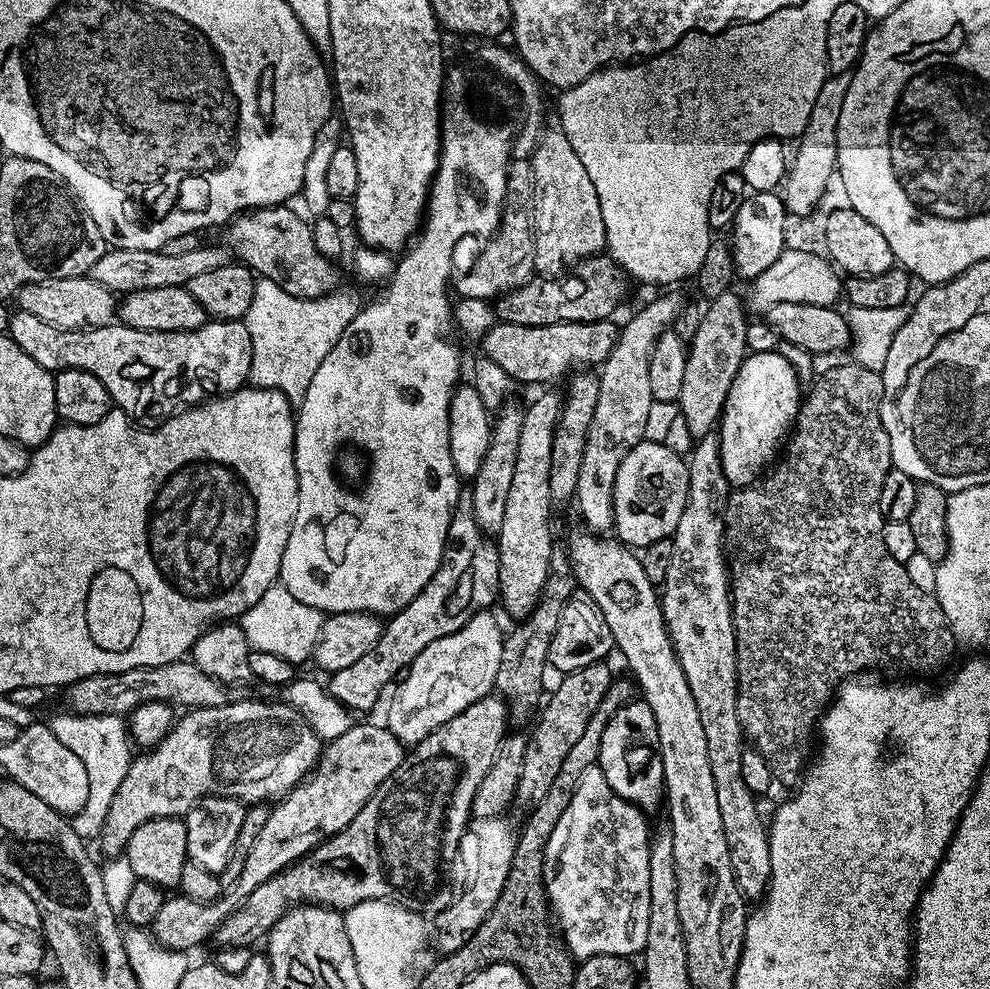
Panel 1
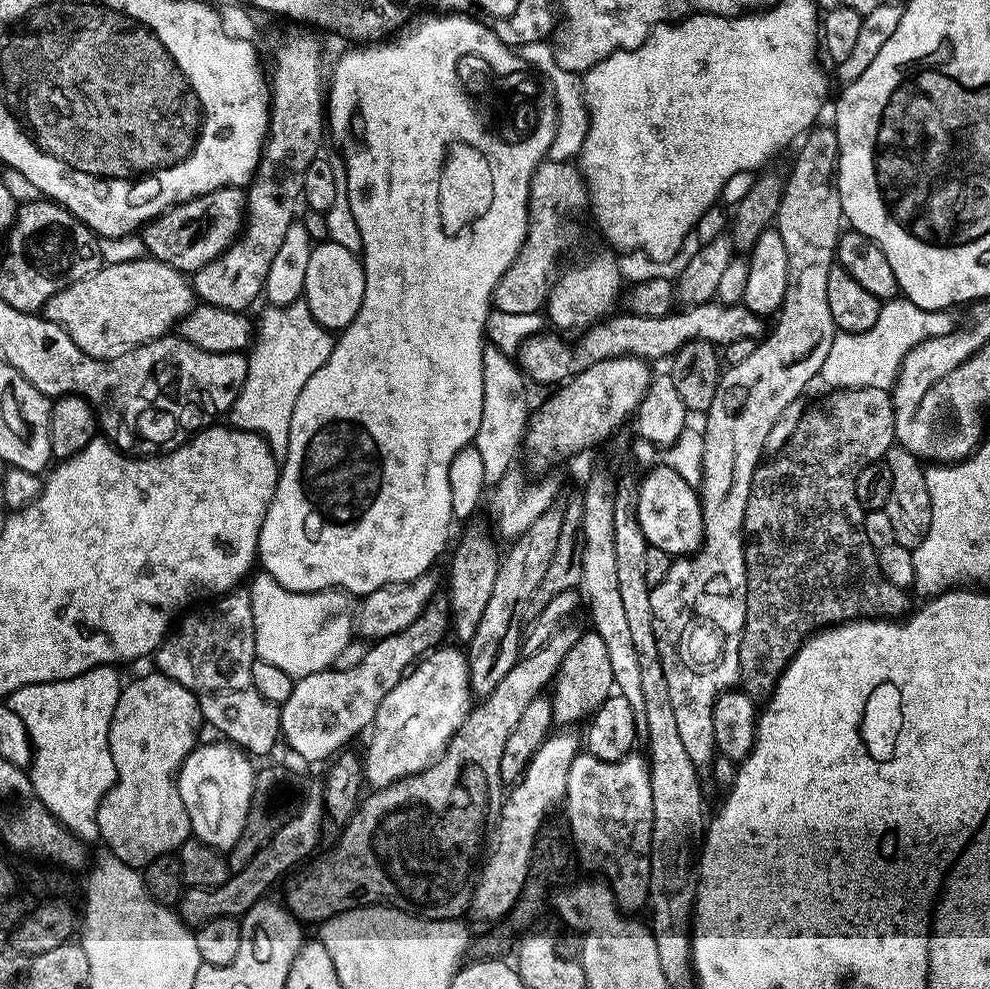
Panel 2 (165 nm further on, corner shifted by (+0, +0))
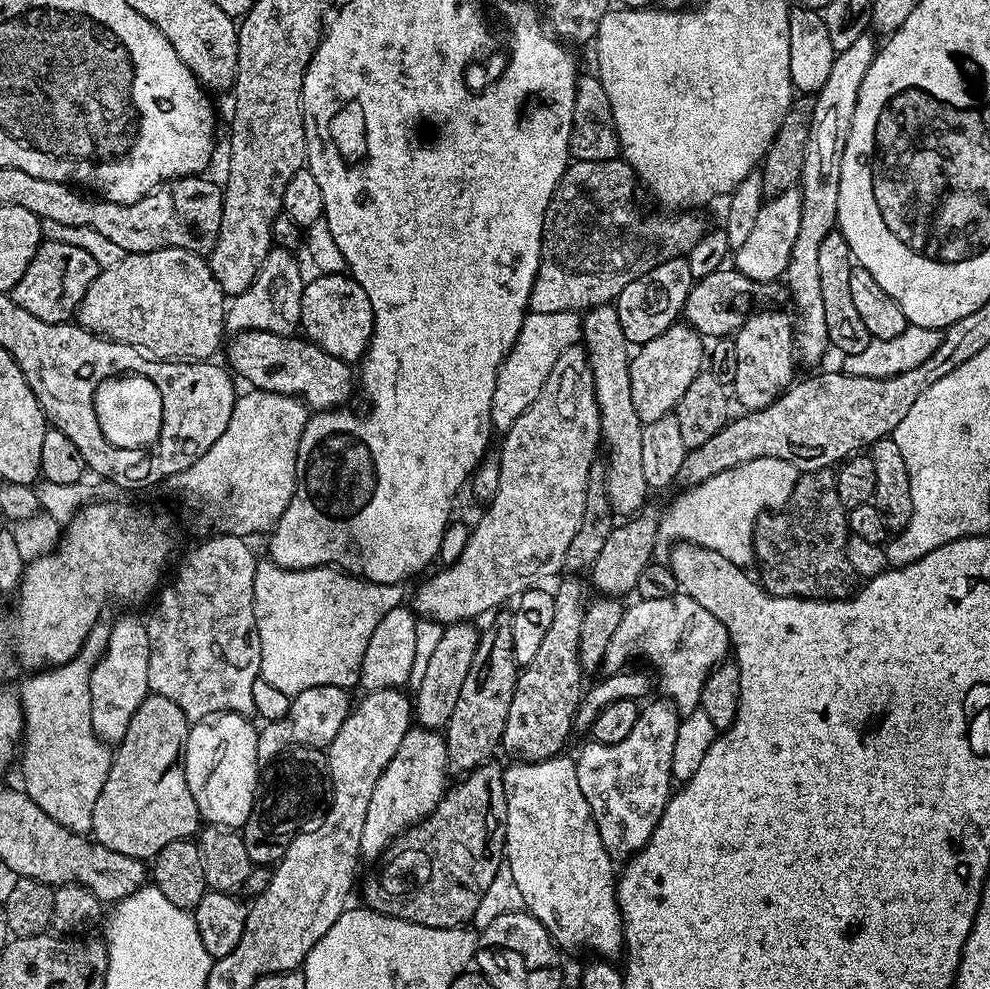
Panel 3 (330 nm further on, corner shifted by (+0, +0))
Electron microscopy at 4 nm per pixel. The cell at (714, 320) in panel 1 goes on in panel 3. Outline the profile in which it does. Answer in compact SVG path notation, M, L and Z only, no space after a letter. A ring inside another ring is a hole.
M792 187L777 196L767 197L758 210L758 218L750 229L746 242L734 250L734 266L746 278L767 282L777 276L783 277L790 262L790 250L794 248L794 238L798 236L798 225L802 222L802 198L799 187Z

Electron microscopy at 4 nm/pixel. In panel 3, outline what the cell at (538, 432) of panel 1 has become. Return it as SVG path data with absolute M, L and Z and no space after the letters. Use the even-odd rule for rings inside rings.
M675 322L664 333L639 345L631 357L628 369L630 398L634 402L634 410L638 410L638 418L641 422L649 424L674 413L676 403L689 389L690 382L694 381L705 364L705 341L687 322Z

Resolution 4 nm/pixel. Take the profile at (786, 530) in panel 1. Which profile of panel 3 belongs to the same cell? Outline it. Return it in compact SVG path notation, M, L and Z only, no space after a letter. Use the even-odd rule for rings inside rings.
M828 470L803 473L786 507L764 512L753 526L754 564L760 567L759 583L772 596L842 600L853 595L858 577L844 549L849 535L848 514L838 498L835 475Z

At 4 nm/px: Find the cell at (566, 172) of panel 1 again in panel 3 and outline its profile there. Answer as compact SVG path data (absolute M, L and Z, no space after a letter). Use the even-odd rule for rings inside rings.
M600 304L583 313L582 346L588 352L588 365L600 411L600 439L606 457L606 494L617 517L635 516L645 507L647 500L644 499L650 495L646 473L642 470L642 430L645 424L638 418L638 410L634 410L630 398L630 345L612 304Z

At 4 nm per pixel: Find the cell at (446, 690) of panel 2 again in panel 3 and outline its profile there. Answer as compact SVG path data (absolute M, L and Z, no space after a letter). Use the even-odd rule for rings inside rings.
M409 728L398 750L394 750L394 758L390 758L382 770L378 786L374 786L374 794L370 794L366 826L362 826L361 857L365 861L379 861L404 831L425 820L444 797L448 779L448 751L443 735L431 728Z

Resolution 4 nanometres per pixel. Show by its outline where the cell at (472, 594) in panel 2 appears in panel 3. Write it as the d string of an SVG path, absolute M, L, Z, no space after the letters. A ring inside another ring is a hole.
M461 622L445 627L442 638L439 639L427 663L422 686L414 692L414 720L419 727L443 729L450 714L454 714L458 694L466 682L466 674L470 674L470 662L474 662L474 654L478 650L480 632L474 625L472 622Z

